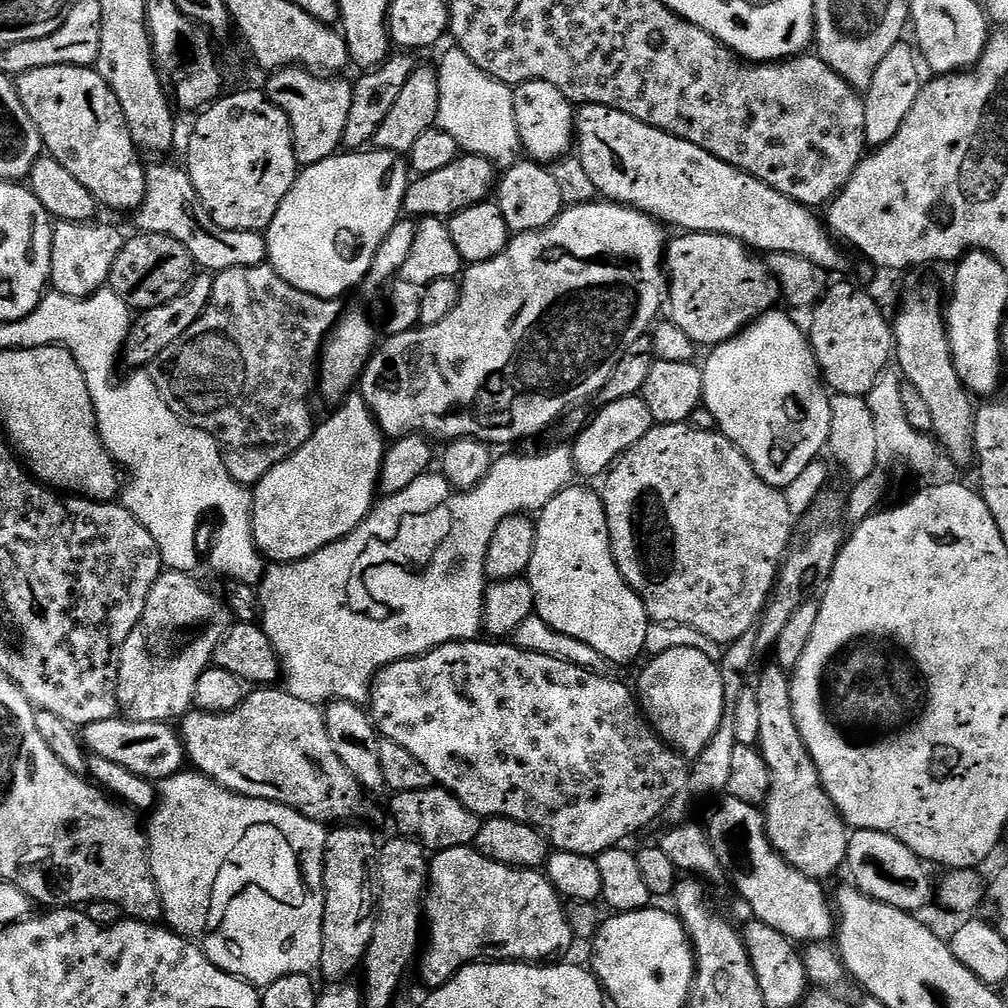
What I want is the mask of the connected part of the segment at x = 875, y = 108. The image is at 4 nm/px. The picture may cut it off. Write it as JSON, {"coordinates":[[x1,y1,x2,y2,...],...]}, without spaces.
{"coordinates":[[908,42,895,44,890,54,882,58,881,65,874,72,874,82,866,89,866,95,863,97,866,114,864,139,873,149,881,148,886,142,890,142,890,138,894,138,894,134,898,134,898,130,902,130,906,114,910,114,914,102,918,102,922,87,920,68,922,69,921,57,917,49]]}

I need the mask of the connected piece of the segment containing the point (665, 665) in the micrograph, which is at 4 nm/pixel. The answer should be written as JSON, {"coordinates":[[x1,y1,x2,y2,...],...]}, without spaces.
{"coordinates":[[679,648,678,650,666,650,666,654,651,657,647,661,649,664,645,666,644,673,640,676,640,692,638,688,638,703,648,721,652,725,657,736,664,741,665,744,671,746,675,751,683,754,688,758,696,758,700,753,708,749,708,743,714,738,714,734,718,730,718,726,722,722,724,713,724,683,722,682,722,674,720,673,719,664,714,663,710,658,706,658,706,654,698,654,698,650,686,650]]}

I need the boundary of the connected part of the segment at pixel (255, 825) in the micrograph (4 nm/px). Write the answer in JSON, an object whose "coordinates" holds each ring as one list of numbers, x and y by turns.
{"coordinates":[[181,770,167,780,159,781,158,803,151,813,152,821,146,824,146,835,152,861,152,876,160,891,160,901,164,907,167,927,185,940,191,940,222,971,237,976,239,980,257,986,267,986,294,974,308,974,319,969,322,958,322,922,324,921,324,851,329,829,318,820,306,818,293,808,275,804,273,800,259,800,249,796,239,796,221,784,215,784,207,776,195,770]]}

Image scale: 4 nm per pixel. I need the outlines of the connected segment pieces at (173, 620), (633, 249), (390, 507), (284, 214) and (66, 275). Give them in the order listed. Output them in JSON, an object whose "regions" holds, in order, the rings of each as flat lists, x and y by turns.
{"regions":[[[161,571,150,598,146,598,142,618,122,646,116,702,119,711,135,724,176,722,188,715,198,678,213,663,218,646,234,623,227,603,196,579,186,572]],[[593,202,565,207,559,218,542,230,513,235,497,256,473,264,463,273,460,300,454,310,442,318,442,322,429,328,417,326,406,334,388,336,384,348,382,344,373,351,362,377,362,395,376,416,381,432,388,438,419,434,436,442,469,439,482,440,489,446,512,444,515,440,528,440,546,431,552,423,553,427,569,412,584,406,580,404,586,403,591,396,599,397,601,390,611,382,618,362,622,362,630,346,649,335,650,329,661,319,666,304,666,235,663,231,665,229,659,220,653,220,636,208,611,202]],[[565,446,565,448,552,448,549,452,540,452,537,456,504,456,501,460,500,457,493,459,492,468,483,482,477,488,467,490,453,488,452,483,442,474,432,475,426,474,410,482,410,486,406,486,406,490,398,494,384,496,373,507,372,513,344,540,334,542,318,550,313,556,296,560,292,564,273,563,272,569,265,574,264,581,258,584,262,627,274,646,276,657,280,659,283,687,294,698,302,698,302,702,310,702,317,706,333,700,345,700,351,704,364,706,369,703,373,680,387,664,421,656,431,648,437,648,455,640,477,639,481,635,484,622,484,589,486,587,484,563,486,562,486,550,490,546,490,538,494,538,494,530,498,530,498,524,507,516,515,516,528,510,524,508,533,508,533,510,544,508,546,502,554,498,554,494,558,494,573,483,572,449]],[[348,150,343,154,337,154,326,158,317,164,309,164,297,175,292,189,282,198,282,206,274,214,270,226,266,230,266,239,268,241,267,263,277,274,290,286,302,290,306,294,321,296,324,300,334,300,343,297,343,292,351,290,355,284,364,284,368,272,372,269,374,258,382,246,382,242,387,240,390,230,401,219,404,206,404,195,410,183,410,165,403,155,399,152,381,152,379,150]],[[70,220,59,221,52,229,52,249,50,250,50,288,64,296,93,296,108,284,114,258,122,250,125,233,101,222,79,224]]]}

